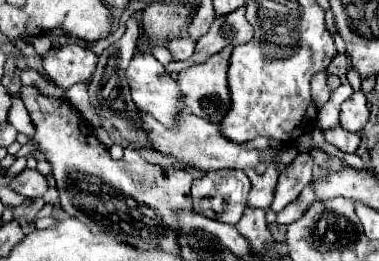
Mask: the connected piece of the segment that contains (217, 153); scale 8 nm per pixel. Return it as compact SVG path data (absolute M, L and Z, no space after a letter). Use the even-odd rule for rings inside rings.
M140 111L140 113L142 113L140 129L144 129L148 133L152 149L162 155L176 157L184 165L190 165L194 169L208 173L208 171L216 171L216 169L224 169L224 167L236 167L236 169L244 169L246 165L256 167L260 163L260 151L256 151L256 149L248 151L244 145L234 145L232 141L226 141L222 135L218 135L218 123L210 123L207 119L182 111L182 113L178 113L176 123L172 127L166 127L166 125L158 123L152 115L148 115L144 111Z

